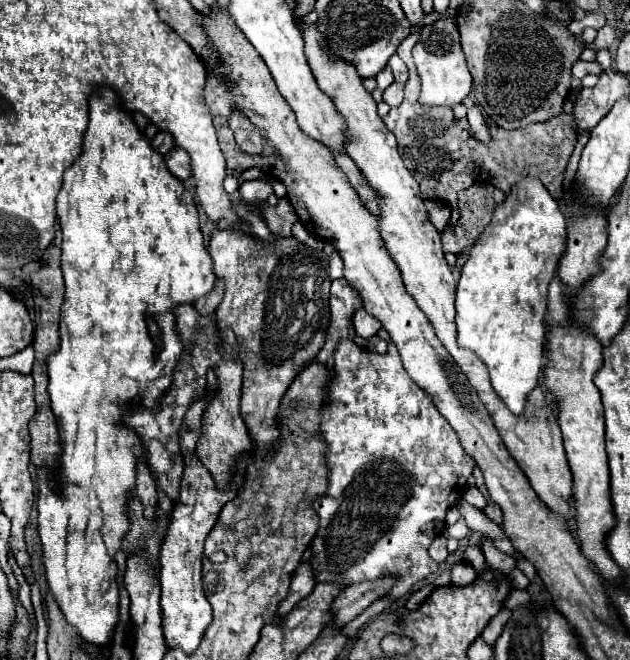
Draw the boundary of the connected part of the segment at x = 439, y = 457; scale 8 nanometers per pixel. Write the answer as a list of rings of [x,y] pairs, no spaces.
[[[344,338],[334,352],[336,378],[330,384],[330,404],[322,412],[322,438],[328,444],[330,484],[326,496],[314,502],[320,528],[312,542],[312,568],[318,582],[354,584],[396,574],[398,580],[388,598],[406,596],[414,584],[438,570],[428,548],[446,528],[446,512],[464,496],[474,460],[464,452],[456,432],[438,412],[430,394],[406,374],[398,348],[388,344],[388,354],[374,354]]]

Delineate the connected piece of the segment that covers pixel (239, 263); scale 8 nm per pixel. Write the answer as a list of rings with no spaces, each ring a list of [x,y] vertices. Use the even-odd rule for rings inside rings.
[[[240,228],[214,230],[210,238],[208,252],[214,260],[214,272],[218,278],[224,278],[226,292],[222,304],[216,308],[216,324],[220,330],[232,328],[238,340],[240,360],[244,364],[244,384],[242,384],[242,416],[246,420],[248,432],[256,446],[266,446],[272,440],[278,440],[278,428],[274,416],[278,412],[280,400],[286,388],[292,384],[294,376],[306,366],[306,362],[318,354],[324,346],[326,330],[330,324],[330,278],[328,262],[314,258],[310,246],[300,244],[294,238],[282,238],[274,234],[274,242],[258,240],[256,236]]]

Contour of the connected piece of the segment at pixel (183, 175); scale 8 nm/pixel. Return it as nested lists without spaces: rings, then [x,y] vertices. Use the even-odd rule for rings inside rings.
[[[174,146],[164,158],[166,158],[168,170],[170,170],[176,178],[180,178],[180,180],[188,180],[188,178],[190,178],[190,174],[192,174],[192,168],[190,168],[190,156],[188,156],[182,148]]]

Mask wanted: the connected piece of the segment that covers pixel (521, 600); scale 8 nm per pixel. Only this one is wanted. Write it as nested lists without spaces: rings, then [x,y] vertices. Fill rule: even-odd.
[[[512,590],[512,592],[508,594],[504,606],[510,608],[510,610],[514,610],[516,606],[520,606],[520,604],[528,604],[528,602],[530,602],[530,596],[528,596],[526,590]]]

